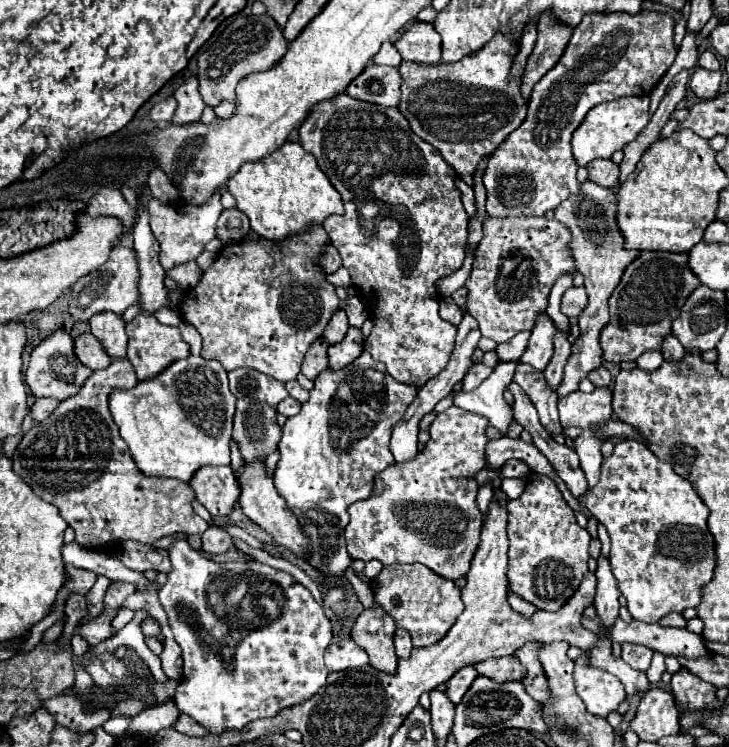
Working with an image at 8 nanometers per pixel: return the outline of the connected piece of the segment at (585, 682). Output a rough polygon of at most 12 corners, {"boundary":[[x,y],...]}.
{"boundary":[[575,660],[573,680],[587,710],[605,718],[625,700],[619,678]]}

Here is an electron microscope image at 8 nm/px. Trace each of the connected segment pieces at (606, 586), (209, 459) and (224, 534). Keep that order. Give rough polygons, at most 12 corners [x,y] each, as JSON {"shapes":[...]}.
{"shapes":[[[599,556],[595,608],[609,628],[619,616],[619,586],[607,556]],[[193,354],[109,408],[143,474],[229,464],[235,396]],[[209,526],[201,534],[203,550],[223,554],[243,552],[233,544],[225,526]]]}

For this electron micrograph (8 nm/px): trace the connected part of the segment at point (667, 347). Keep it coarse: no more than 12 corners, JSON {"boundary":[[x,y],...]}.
{"boundary":[[673,334],[663,342],[663,358],[679,362],[685,348]]}

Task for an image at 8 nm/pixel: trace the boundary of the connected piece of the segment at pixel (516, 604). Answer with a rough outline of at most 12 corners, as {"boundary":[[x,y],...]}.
{"boundary":[[509,589],[508,602],[513,610],[531,618],[537,611],[525,601]]}

